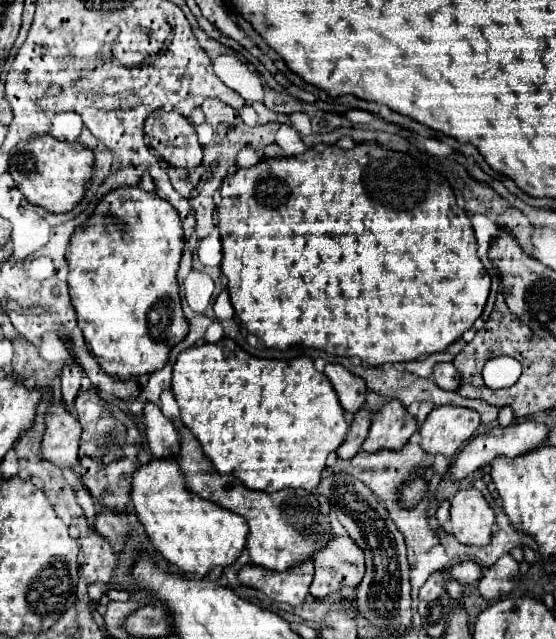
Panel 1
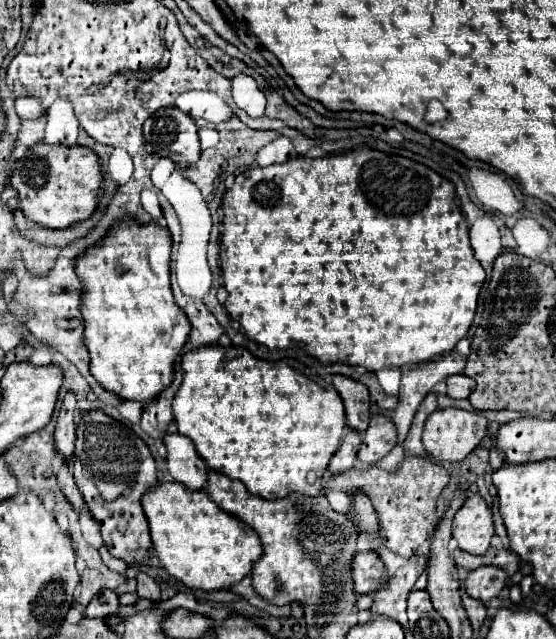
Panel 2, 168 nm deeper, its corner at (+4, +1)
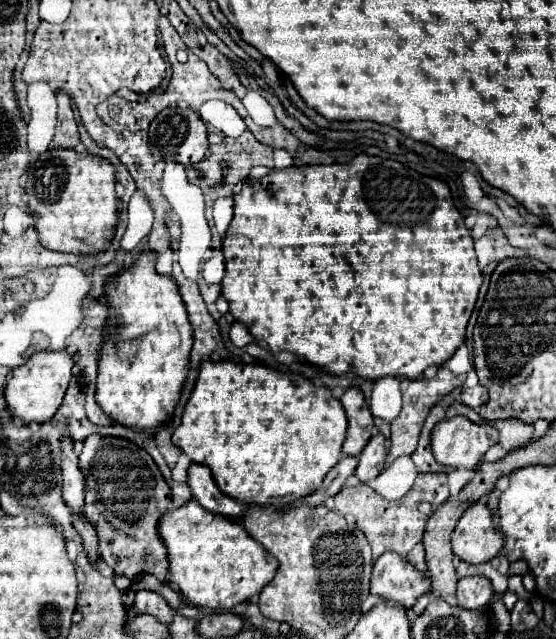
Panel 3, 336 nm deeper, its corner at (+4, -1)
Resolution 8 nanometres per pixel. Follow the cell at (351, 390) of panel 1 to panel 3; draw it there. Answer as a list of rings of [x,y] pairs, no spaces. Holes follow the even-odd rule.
[[[348,387],[340,397],[348,415],[348,433],[342,445],[342,455],[360,455],[368,439],[374,435],[374,417],[366,405],[366,399],[358,387]]]

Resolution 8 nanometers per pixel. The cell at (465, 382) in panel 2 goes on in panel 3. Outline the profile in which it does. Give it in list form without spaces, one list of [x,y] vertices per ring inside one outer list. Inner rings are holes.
[[[482,385],[464,387],[460,399],[462,399],[462,403],[468,405],[468,407],[478,407],[478,405],[482,405],[482,403],[488,401],[488,391],[486,391],[486,387],[482,387]]]

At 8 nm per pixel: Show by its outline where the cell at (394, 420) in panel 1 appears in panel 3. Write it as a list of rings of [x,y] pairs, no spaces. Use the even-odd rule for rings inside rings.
[[[382,433],[374,435],[366,447],[364,447],[364,453],[360,453],[358,457],[358,467],[356,467],[356,477],[362,481],[362,483],[368,483],[372,481],[382,469],[384,469],[384,461],[386,461],[386,439]]]

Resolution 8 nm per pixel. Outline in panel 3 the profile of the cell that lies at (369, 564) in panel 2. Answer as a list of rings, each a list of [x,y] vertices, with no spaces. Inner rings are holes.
[[[388,551],[380,555],[372,567],[370,593],[388,601],[412,607],[414,601],[430,591],[430,579],[416,571],[404,557]]]

